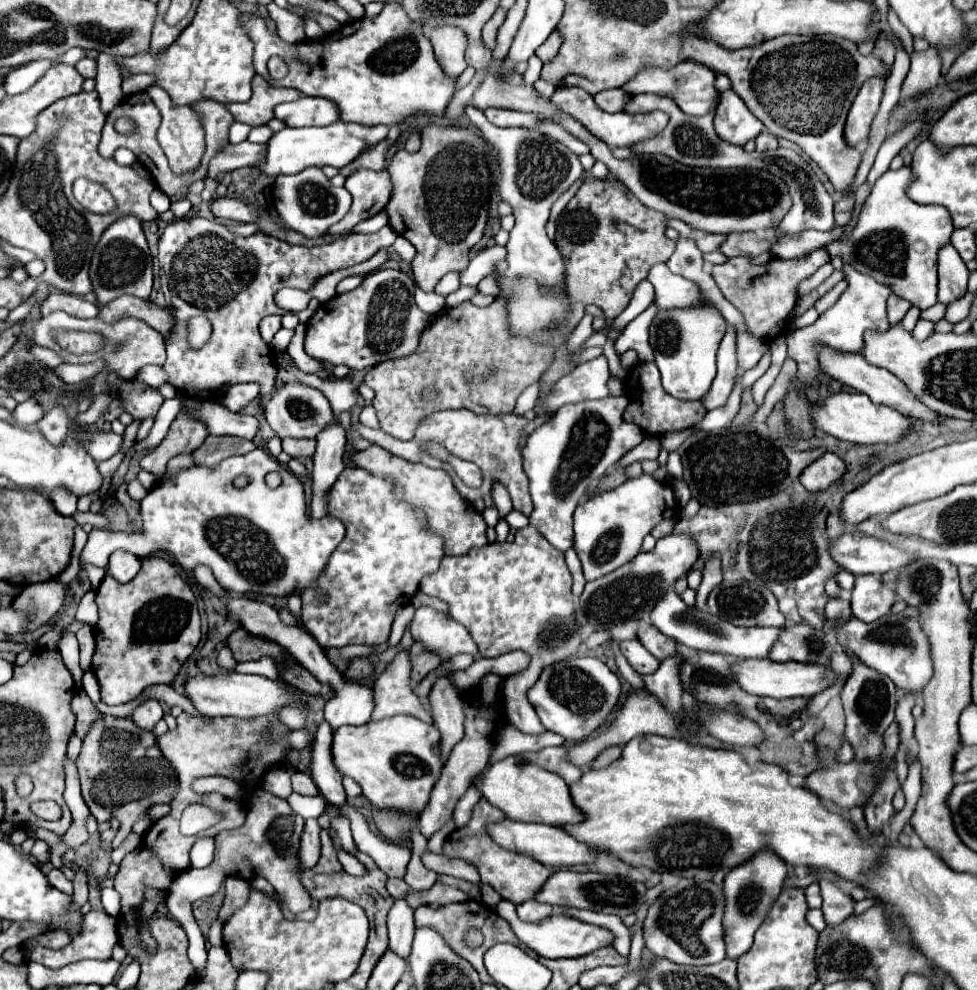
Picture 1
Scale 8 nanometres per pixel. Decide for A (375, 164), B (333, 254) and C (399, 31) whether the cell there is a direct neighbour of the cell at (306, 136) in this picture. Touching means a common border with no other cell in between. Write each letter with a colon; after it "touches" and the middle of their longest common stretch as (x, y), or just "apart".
A: touches (363, 152)
B: apart
C: touches (364, 124)

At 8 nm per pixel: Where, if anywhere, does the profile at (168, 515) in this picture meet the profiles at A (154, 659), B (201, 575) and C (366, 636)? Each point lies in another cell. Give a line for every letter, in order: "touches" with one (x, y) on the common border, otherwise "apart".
A: touches (151, 554)
B: touches (212, 573)
C: touches (335, 547)

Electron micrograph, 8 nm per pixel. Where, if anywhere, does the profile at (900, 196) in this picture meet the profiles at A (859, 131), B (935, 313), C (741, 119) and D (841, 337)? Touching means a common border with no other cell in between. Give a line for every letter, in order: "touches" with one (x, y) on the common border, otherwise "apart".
A: apart
B: touches (930, 306)
C: apart
D: touches (869, 276)

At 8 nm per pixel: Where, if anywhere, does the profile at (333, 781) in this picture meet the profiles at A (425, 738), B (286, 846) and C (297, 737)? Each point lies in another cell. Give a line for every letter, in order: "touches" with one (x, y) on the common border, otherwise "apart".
A: touches (332, 756)
B: apart
C: touches (310, 742)

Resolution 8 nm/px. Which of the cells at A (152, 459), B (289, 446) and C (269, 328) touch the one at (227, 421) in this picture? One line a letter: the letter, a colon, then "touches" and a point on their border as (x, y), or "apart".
A: touches (196, 418)
B: apart
C: apart

